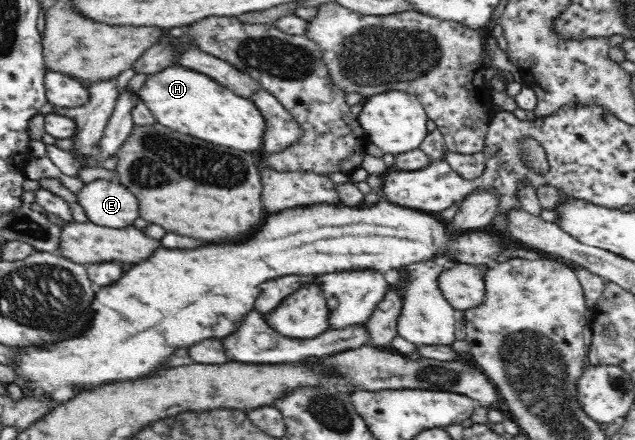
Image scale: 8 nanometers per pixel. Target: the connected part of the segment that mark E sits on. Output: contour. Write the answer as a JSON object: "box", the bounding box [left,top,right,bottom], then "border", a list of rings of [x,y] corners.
{"box":[75,179,138,228],"border":[[[96,179],[75,193],[88,222],[110,228],[124,228],[138,218],[138,201],[116,181]]]}

